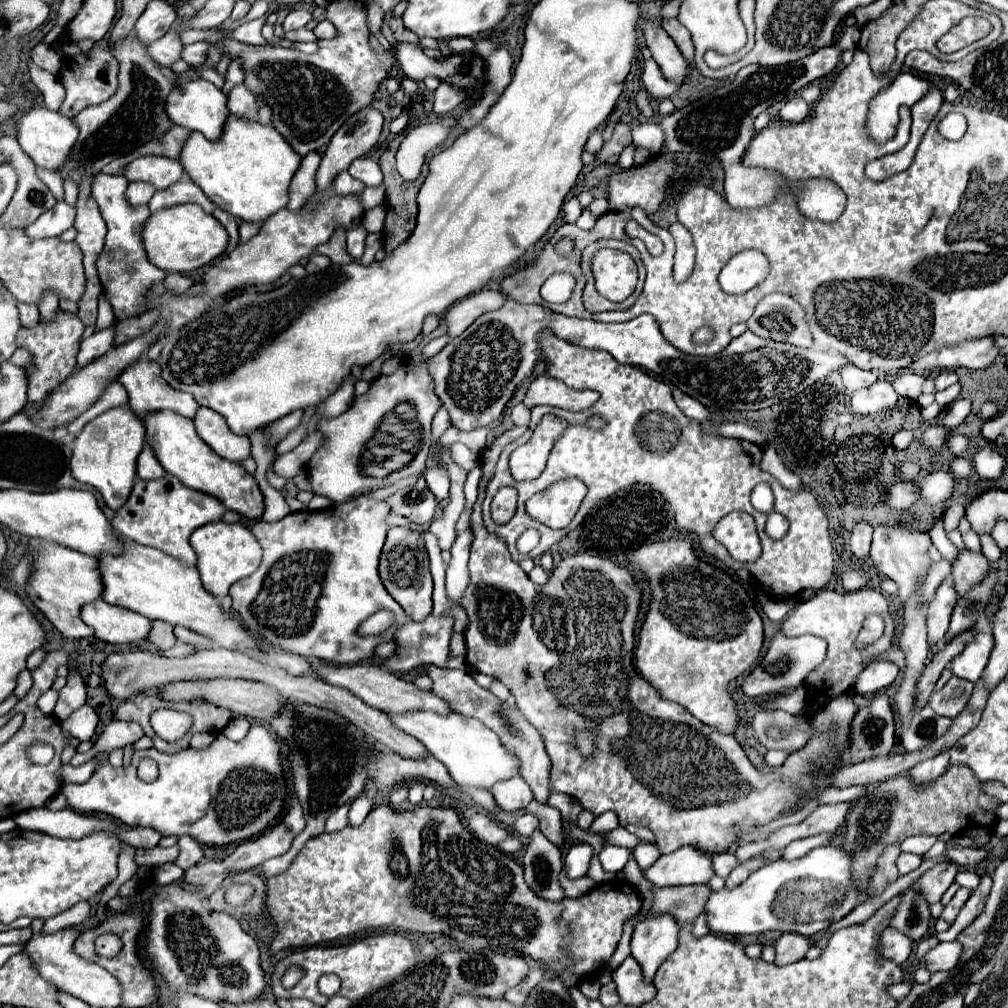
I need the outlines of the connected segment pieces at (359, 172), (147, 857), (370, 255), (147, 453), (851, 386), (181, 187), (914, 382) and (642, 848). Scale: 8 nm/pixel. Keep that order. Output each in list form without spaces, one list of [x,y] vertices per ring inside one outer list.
[[[360,157],[360,159],[354,159],[348,173],[362,181],[366,187],[378,187],[382,185],[382,171],[380,171],[380,165],[374,161],[374,159],[368,159],[368,157]]]
[[[178,845],[169,848],[155,847],[152,849],[136,849],[136,863],[138,865],[162,865],[162,863],[174,862],[178,857]]]
[[[370,233],[365,241],[364,255],[362,255],[362,263],[368,265],[374,261],[374,255],[376,251],[382,247],[382,235],[380,233]]]
[[[144,445],[140,457],[138,457],[138,471],[136,475],[140,479],[160,479],[166,475],[166,471],[162,469],[162,465],[156,461],[150,445]]]
[[[852,363],[844,365],[840,369],[840,375],[842,375],[842,383],[848,391],[856,391],[856,389],[862,389],[862,387],[870,387],[878,377],[870,371],[862,371],[858,367],[854,367]]]
[[[176,181],[174,185],[170,185],[168,189],[156,191],[152,201],[148,203],[150,211],[158,211],[162,207],[170,207],[170,205],[180,205],[180,203],[196,203],[200,205],[206,213],[214,213],[214,203],[208,201],[208,197],[204,197],[202,189],[196,187],[192,181]]]
[[[898,373],[892,379],[894,391],[900,397],[908,397],[908,399],[918,399],[922,383],[924,383],[924,377],[922,375],[916,375],[916,373]]]
[[[640,841],[640,843],[634,847],[632,853],[634,853],[640,869],[650,867],[650,865],[660,857],[660,849],[656,849],[654,843],[646,843],[646,841]]]

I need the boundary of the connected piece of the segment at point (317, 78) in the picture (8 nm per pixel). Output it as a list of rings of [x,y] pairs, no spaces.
[[[332,1],[326,8],[326,19],[338,29],[338,35],[320,41],[320,49],[312,55],[274,45],[244,45],[234,39],[222,41],[224,53],[242,57],[246,71],[244,85],[268,101],[274,111],[272,127],[276,127],[300,157],[328,145],[350,115],[370,105],[372,93],[394,63],[390,53],[376,55],[370,49],[368,11],[362,3]]]

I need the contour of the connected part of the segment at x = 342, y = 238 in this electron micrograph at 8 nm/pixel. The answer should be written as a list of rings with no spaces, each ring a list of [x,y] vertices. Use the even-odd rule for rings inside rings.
[[[336,229],[336,233],[330,237],[328,243],[320,245],[316,249],[316,253],[320,255],[328,255],[332,263],[338,263],[338,265],[344,265],[344,263],[350,263],[352,257],[346,253],[346,231],[344,229]]]

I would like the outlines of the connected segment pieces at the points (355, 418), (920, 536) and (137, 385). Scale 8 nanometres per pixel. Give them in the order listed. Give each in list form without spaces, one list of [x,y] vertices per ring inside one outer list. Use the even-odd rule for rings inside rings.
[[[426,359],[422,361],[420,367],[402,365],[396,373],[388,377],[380,375],[378,379],[374,379],[370,389],[364,395],[356,397],[346,413],[334,419],[320,421],[318,431],[326,435],[326,441],[308,463],[308,477],[312,483],[312,491],[316,495],[332,499],[334,503],[344,503],[356,499],[358,495],[370,493],[372,489],[384,489],[398,483],[400,479],[422,475],[432,447],[430,423],[440,405],[442,405],[440,399],[434,395],[432,377],[426,371]],[[396,405],[412,405],[412,409],[416,409],[416,417],[420,417],[420,449],[416,449],[416,457],[412,457],[412,461],[408,461],[404,469],[396,469],[396,473],[388,473],[388,477],[364,477],[364,473],[360,473],[360,453],[364,453],[364,445],[372,441],[372,433],[376,433],[376,425],[384,421],[384,413],[392,413]]]
[[[878,525],[878,527],[874,527],[870,557],[880,573],[884,573],[888,579],[898,583],[898,599],[902,603],[908,599],[908,595],[914,593],[918,577],[924,577],[932,563],[926,555],[930,545],[932,545],[932,541],[928,537],[928,533],[910,529],[906,525]]]
[[[146,355],[140,357],[140,361],[134,361],[132,365],[128,365],[128,369],[120,371],[120,375],[116,377],[116,381],[128,391],[128,405],[136,415],[142,413],[152,413],[152,411],[162,411],[162,409],[170,409],[176,411],[188,419],[194,417],[198,403],[194,401],[194,397],[190,393],[172,389],[164,379],[162,379],[162,369],[158,365],[158,361],[150,361]]]

